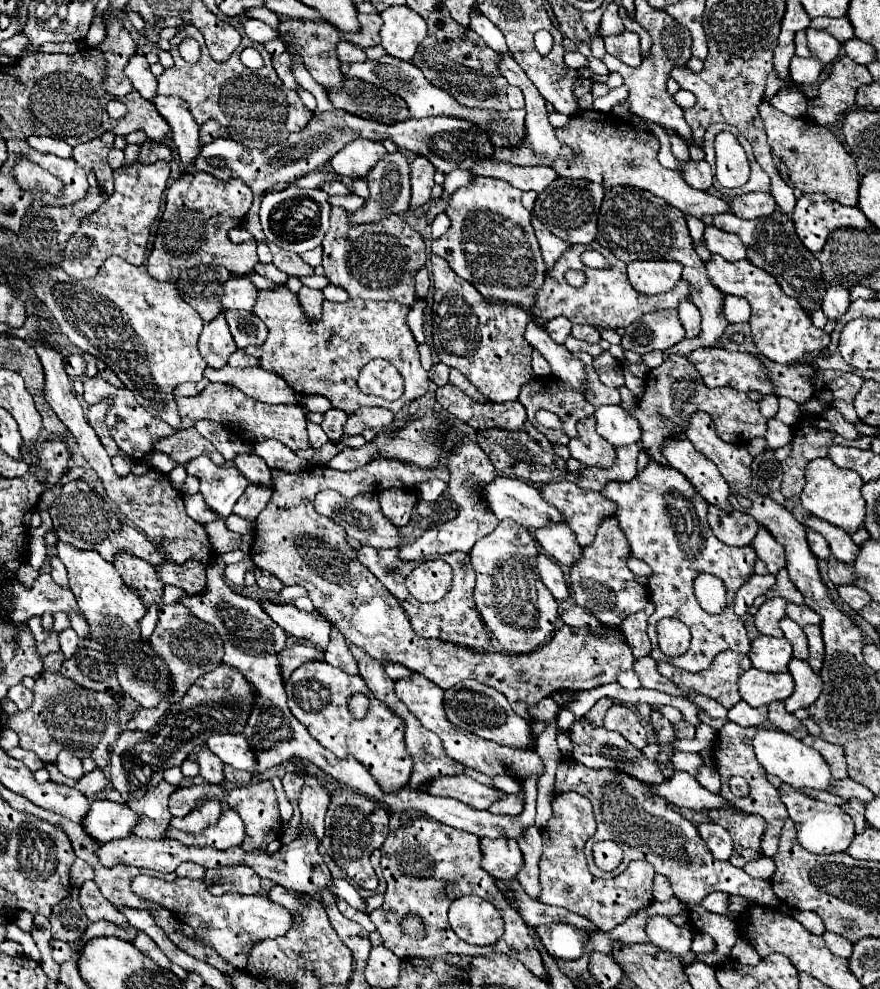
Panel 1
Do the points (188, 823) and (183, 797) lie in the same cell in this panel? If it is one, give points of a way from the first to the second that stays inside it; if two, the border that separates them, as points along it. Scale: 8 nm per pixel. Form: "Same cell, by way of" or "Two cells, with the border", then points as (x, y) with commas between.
Two cells, with the border (171, 817), (186, 816), (194, 808), (201, 806), (201, 803), (205, 802), (207, 797), (213, 796), (223, 800)

